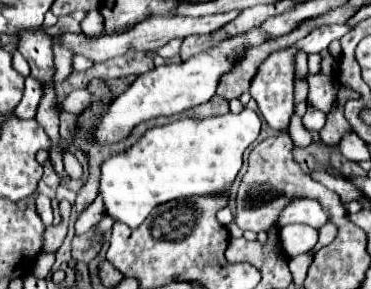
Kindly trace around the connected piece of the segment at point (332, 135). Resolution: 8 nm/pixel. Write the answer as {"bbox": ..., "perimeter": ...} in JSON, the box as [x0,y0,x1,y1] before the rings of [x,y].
{"bbox":[319,87,355,149],"perimeter":[[[341,87],[337,94],[337,99],[333,104],[330,113],[327,115],[327,125],[319,131],[321,135],[321,141],[333,149],[339,149],[339,143],[341,139],[347,135],[347,133],[353,133],[351,125],[347,123],[344,117],[343,103],[346,103],[347,99],[355,99],[354,91],[351,89]]]}

